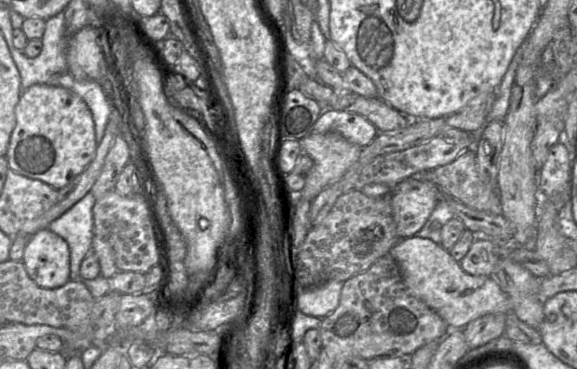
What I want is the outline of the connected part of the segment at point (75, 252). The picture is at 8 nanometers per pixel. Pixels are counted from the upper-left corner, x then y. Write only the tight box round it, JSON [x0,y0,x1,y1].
[48,191,97,281]

